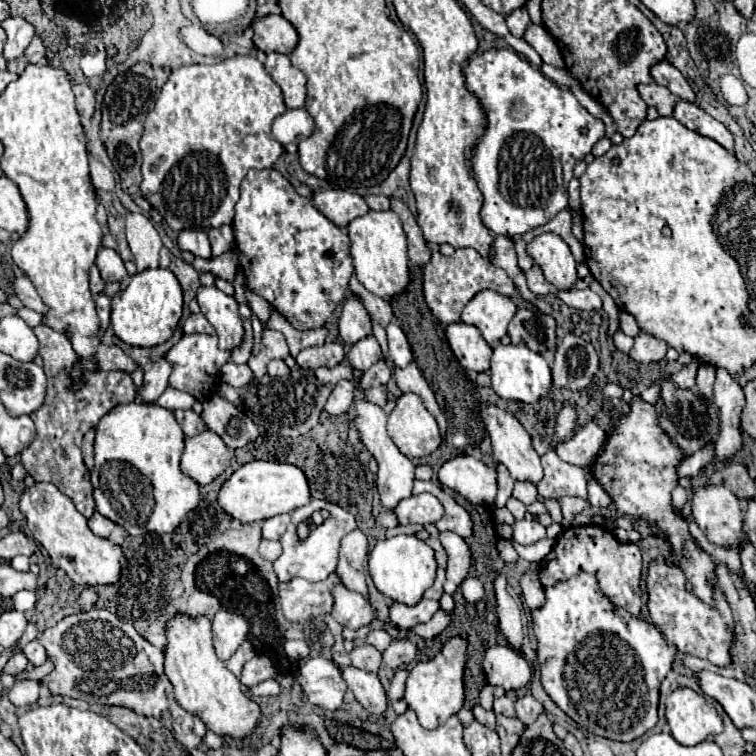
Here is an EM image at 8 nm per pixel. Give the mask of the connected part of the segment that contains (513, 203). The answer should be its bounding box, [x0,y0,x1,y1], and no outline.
[464,48,604,238]

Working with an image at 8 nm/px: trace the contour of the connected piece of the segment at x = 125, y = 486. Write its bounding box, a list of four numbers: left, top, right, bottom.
[92,402,200,536]

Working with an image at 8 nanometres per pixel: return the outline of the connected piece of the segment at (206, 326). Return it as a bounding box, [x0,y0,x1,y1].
[184,314,214,334]

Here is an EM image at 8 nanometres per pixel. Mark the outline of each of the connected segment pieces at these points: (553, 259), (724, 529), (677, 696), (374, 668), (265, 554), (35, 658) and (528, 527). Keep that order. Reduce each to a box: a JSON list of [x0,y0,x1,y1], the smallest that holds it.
[[528,234,576,290],[692,486,746,548],[666,686,724,746],[350,644,382,674],[260,540,282,562],[22,639,46,666],[512,518,546,546]]

